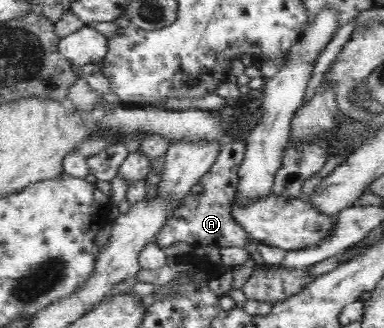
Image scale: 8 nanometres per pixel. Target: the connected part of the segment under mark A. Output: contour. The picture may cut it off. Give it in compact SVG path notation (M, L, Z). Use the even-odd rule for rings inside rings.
M235 141L223 145L221 152L217 155L215 164L211 170L191 188L189 197L183 201L183 205L166 219L166 224L158 233L158 245L161 248L171 247L179 241L188 243L192 247L215 246L215 247L250 247L257 242L253 240L237 222L233 219L231 210L236 199L238 184L238 170L243 162L246 151L245 141Z

